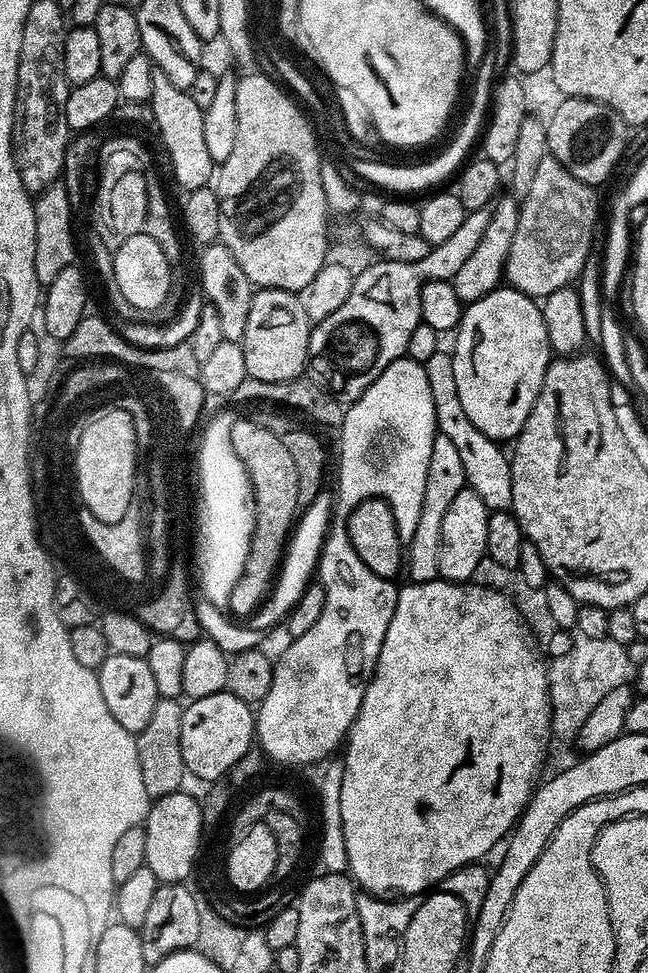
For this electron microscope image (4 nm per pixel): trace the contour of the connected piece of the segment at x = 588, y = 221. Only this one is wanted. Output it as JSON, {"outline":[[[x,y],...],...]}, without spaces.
{"outline":[[[547,154],[539,163],[531,184],[530,194],[520,205],[518,230],[514,230],[514,242],[510,246],[508,261],[504,267],[507,283],[525,292],[533,298],[543,298],[554,294],[554,290],[567,288],[579,277],[584,264],[588,261],[589,252],[593,251],[592,227],[596,224],[596,192],[590,184],[584,184],[566,166],[562,166],[551,154]]]}

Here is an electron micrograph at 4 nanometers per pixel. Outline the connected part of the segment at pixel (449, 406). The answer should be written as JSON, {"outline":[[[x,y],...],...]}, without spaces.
{"outline":[[[441,350],[433,354],[426,361],[424,369],[426,370],[426,382],[430,382],[430,398],[434,398],[434,414],[436,415],[436,426],[439,435],[450,438],[450,442],[454,442],[454,446],[458,450],[458,455],[462,458],[462,470],[466,470],[466,478],[468,479],[467,487],[474,490],[474,494],[478,494],[478,498],[482,498],[482,502],[486,502],[489,510],[508,510],[512,507],[512,461],[507,451],[503,452],[501,445],[497,441],[491,440],[486,434],[482,434],[482,430],[478,430],[478,426],[474,426],[474,422],[470,422],[470,418],[466,418],[466,410],[462,410],[462,402],[458,398],[458,386],[454,383],[454,362],[451,355],[447,351]]]}

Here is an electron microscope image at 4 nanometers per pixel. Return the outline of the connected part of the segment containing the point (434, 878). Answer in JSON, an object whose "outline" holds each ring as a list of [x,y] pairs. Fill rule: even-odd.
{"outline":[[[437,578],[425,584],[408,582],[405,585],[400,588],[394,618],[390,618],[390,626],[386,626],[386,638],[382,642],[376,668],[372,671],[372,681],[368,683],[356,721],[348,731],[348,753],[342,756],[344,777],[338,786],[341,826],[344,828],[348,851],[347,871],[363,891],[385,898],[393,894],[406,897],[427,893],[452,873],[483,861],[483,856],[511,833],[524,807],[528,805],[528,799],[532,797],[537,783],[540,763],[546,760],[548,745],[552,740],[548,664],[540,652],[536,653],[536,636],[512,597],[475,582],[453,582]]]}

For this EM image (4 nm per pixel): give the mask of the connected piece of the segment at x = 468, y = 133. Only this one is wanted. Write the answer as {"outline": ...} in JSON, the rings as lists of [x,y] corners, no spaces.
{"outline":[[[492,52],[485,53],[483,59],[480,60],[477,65],[476,82],[474,84],[474,90],[472,92],[472,102],[470,108],[458,130],[456,138],[451,142],[450,146],[436,158],[432,159],[426,164],[416,164],[414,166],[395,166],[395,163],[388,162],[386,167],[378,168],[378,184],[382,182],[382,185],[388,184],[394,186],[394,194],[414,194],[422,192],[422,184],[426,185],[426,182],[432,187],[440,184],[440,181],[449,178],[459,169],[459,166],[465,161],[465,158],[469,155],[468,150],[472,144],[479,139],[481,135],[483,125],[486,120],[486,115],[491,103],[491,93],[494,87],[494,81],[496,74],[494,74],[494,66],[496,64],[496,58],[492,55]]]}

